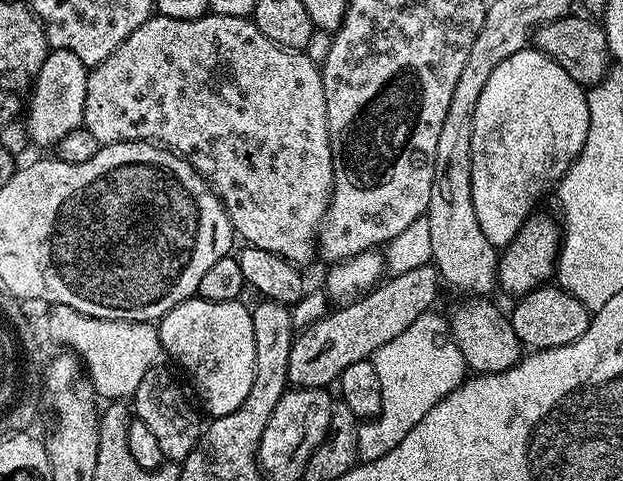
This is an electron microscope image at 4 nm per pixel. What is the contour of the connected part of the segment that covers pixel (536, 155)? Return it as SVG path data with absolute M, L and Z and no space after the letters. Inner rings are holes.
M532 47L520 49L515 55L503 59L503 63L495 67L495 71L491 71L491 79L487 79L487 83L483 86L483 95L479 95L479 103L475 106L475 127L471 127L471 199L475 203L475 219L479 219L479 227L483 227L487 239L491 239L493 245L504 247L511 243L511 239L515 239L523 223L528 217L533 216L540 206L537 204L540 203L541 196L549 188L550 192L560 182L565 172L573 166L574 161L583 151L583 143L587 143L589 130L589 112L585 94L586 90L583 86L575 79L571 79L571 75L567 75L567 71L559 67L559 63L555 63L547 54L540 53Z

